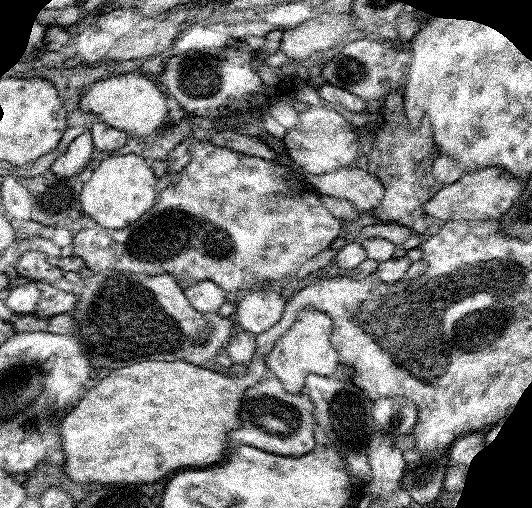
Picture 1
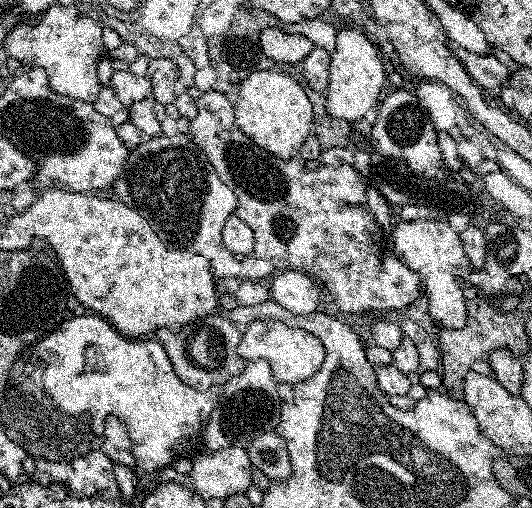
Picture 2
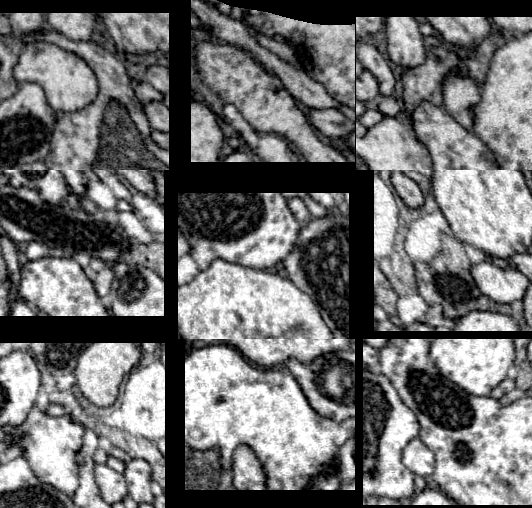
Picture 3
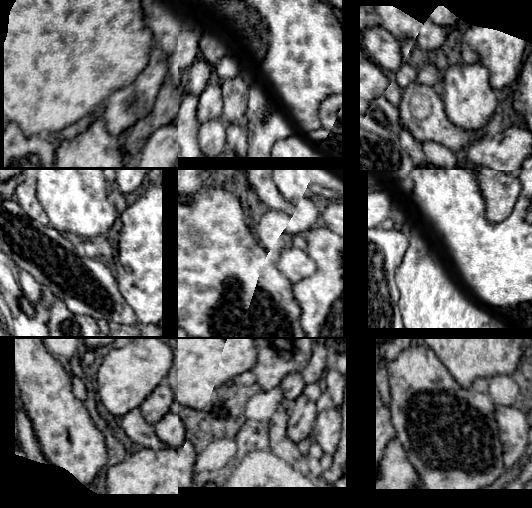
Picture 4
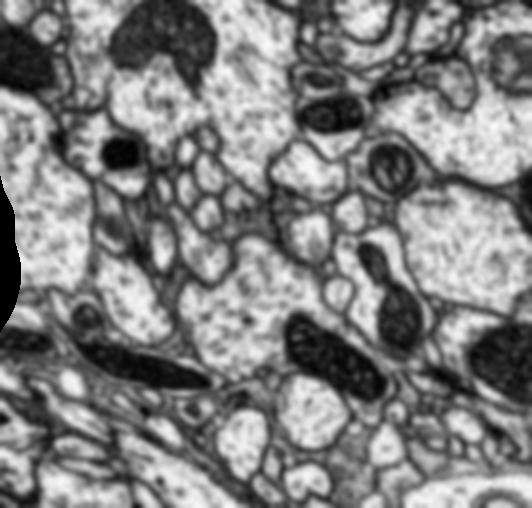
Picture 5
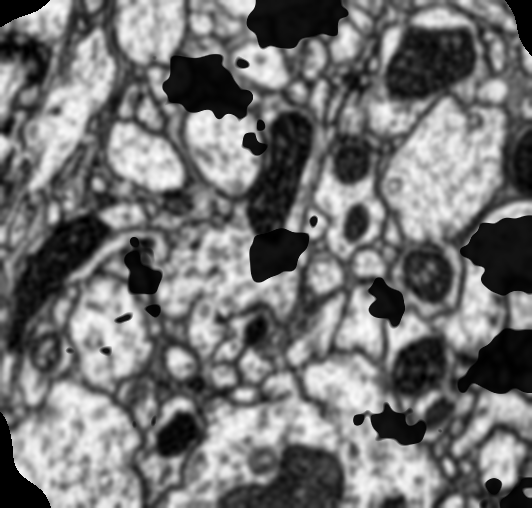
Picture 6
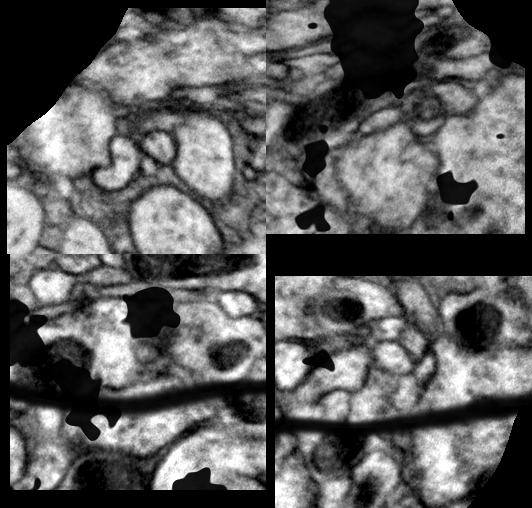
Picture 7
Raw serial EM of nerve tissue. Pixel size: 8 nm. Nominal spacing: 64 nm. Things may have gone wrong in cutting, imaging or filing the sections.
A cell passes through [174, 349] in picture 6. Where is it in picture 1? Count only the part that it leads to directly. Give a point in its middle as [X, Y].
[364, 189]

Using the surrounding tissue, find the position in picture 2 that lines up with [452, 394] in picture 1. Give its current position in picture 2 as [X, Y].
[323, 502]

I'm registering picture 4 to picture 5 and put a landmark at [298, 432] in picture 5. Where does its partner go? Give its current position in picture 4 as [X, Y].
[178, 379]

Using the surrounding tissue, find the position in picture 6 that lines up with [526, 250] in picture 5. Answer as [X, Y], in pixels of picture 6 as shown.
[491, 138]

